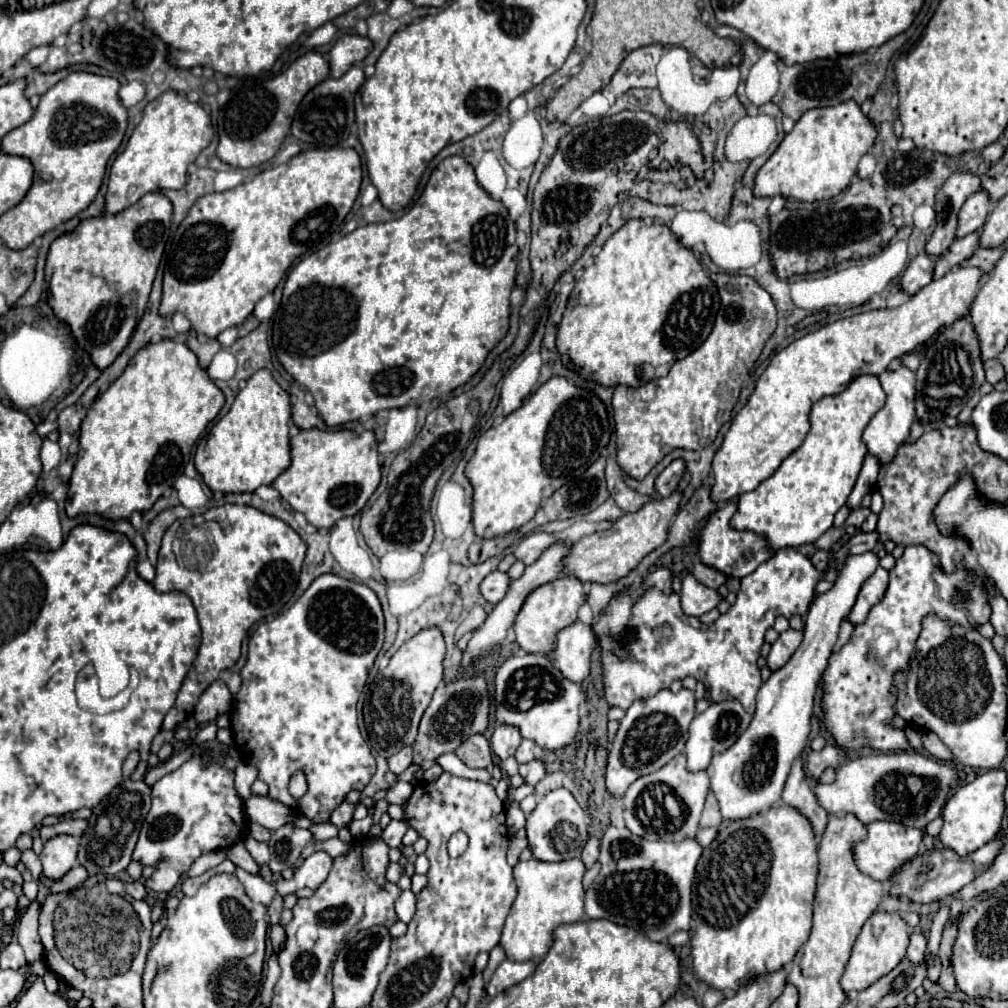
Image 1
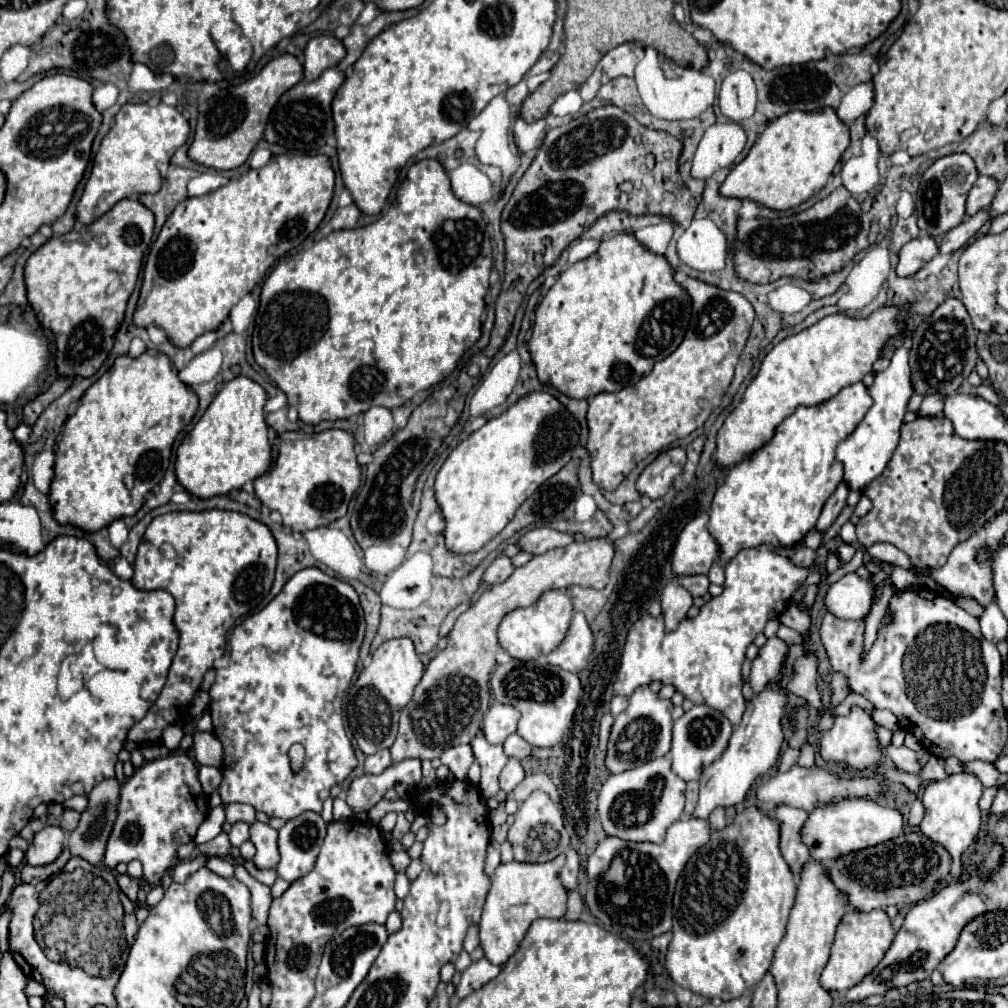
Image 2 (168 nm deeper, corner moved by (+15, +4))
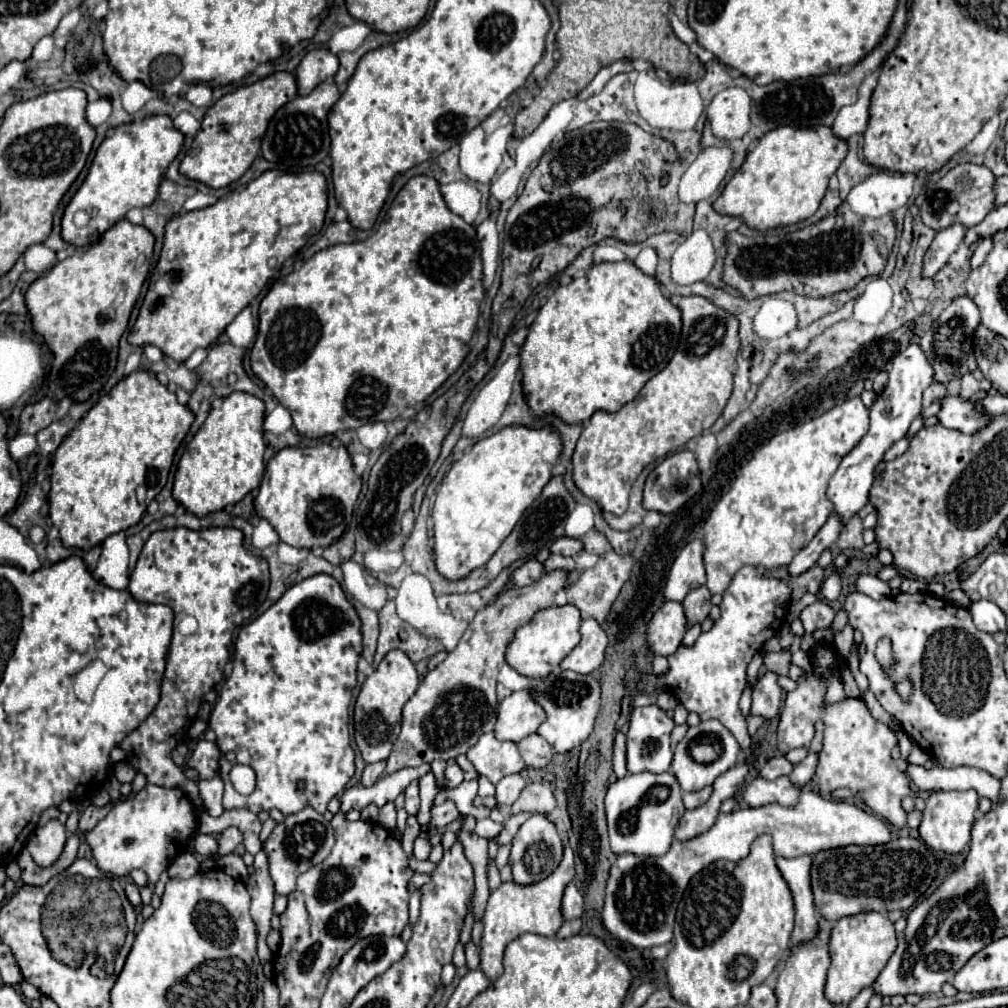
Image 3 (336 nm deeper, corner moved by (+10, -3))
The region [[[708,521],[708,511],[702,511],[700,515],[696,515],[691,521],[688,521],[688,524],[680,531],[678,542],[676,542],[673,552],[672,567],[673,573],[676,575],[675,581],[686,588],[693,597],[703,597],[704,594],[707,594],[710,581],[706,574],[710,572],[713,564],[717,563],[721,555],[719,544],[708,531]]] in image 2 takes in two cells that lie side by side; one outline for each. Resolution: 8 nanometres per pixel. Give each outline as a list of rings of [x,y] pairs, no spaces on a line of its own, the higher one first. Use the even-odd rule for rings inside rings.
[[[702,511],[684,526],[673,552],[673,573],[706,575],[721,555],[721,548],[708,531],[709,512]]]
[[[679,575],[675,581],[681,584],[693,597],[703,597],[709,588],[709,578],[707,575]]]

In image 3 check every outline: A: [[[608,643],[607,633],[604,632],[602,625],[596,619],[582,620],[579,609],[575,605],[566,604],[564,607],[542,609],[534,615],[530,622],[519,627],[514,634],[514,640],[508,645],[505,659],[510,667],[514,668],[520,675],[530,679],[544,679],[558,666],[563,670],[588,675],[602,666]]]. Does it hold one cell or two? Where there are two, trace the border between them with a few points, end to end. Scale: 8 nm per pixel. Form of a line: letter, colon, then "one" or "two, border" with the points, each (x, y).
A: two, border (583, 620), (578, 628), (579, 641), (560, 661), (560, 665)

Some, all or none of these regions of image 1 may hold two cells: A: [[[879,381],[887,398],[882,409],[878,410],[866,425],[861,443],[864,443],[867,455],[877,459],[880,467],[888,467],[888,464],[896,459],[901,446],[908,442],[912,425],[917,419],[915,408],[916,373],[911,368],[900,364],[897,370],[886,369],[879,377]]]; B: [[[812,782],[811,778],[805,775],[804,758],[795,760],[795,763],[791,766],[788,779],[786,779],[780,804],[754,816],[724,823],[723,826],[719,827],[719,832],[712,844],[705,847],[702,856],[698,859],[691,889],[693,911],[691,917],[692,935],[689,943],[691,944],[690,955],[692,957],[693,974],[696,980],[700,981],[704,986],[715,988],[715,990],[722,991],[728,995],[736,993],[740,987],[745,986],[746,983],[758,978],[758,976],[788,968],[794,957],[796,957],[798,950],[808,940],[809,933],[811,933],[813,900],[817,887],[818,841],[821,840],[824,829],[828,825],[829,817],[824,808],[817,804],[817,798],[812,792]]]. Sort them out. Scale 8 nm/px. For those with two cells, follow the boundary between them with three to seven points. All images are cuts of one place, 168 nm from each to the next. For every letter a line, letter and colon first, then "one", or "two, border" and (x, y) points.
A: one
B: two, border (780, 803), (782, 802), (795, 808), (808, 821), (812, 828), (812, 834), (817, 841)

